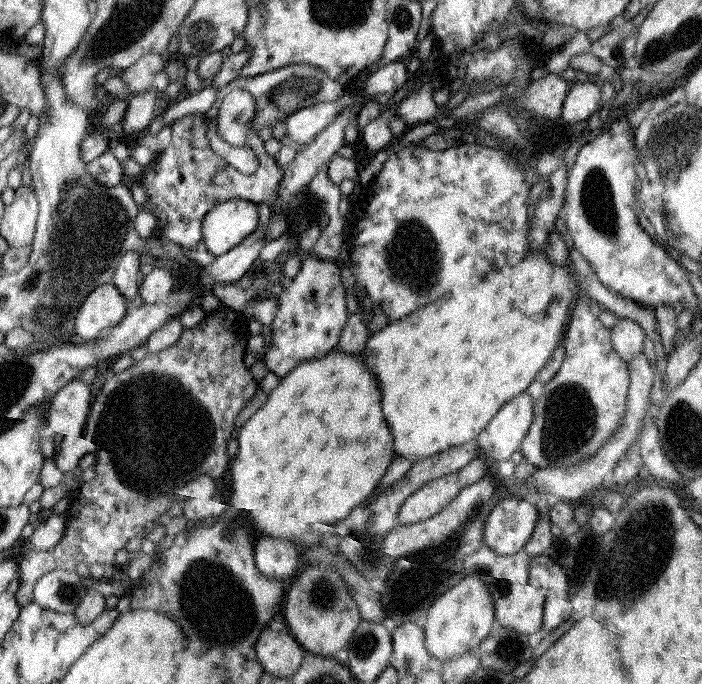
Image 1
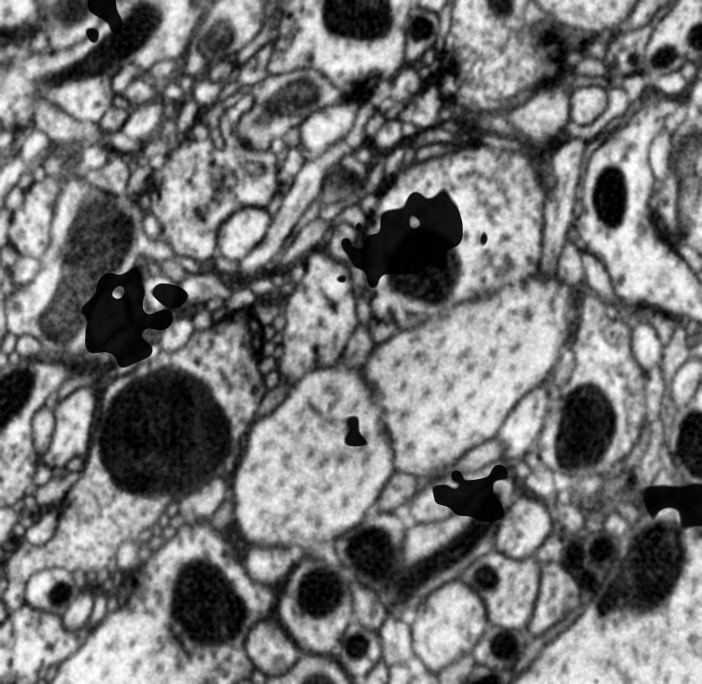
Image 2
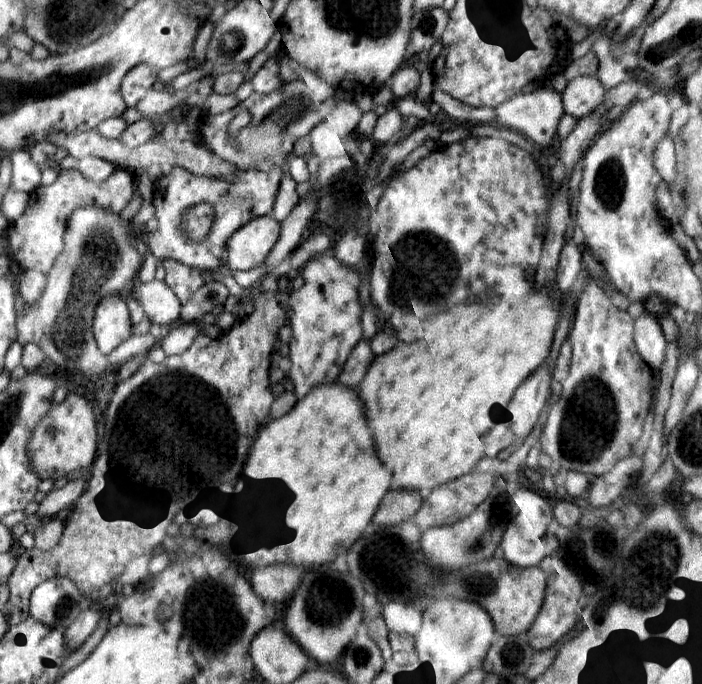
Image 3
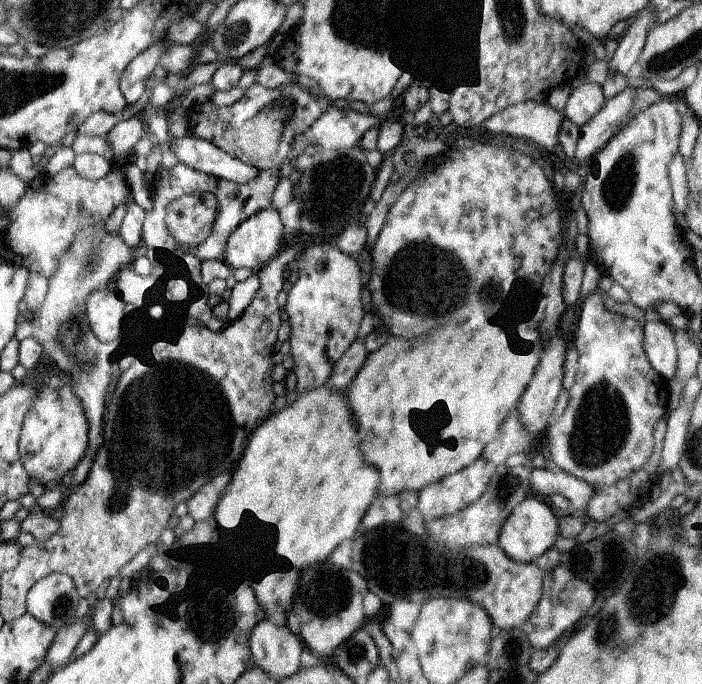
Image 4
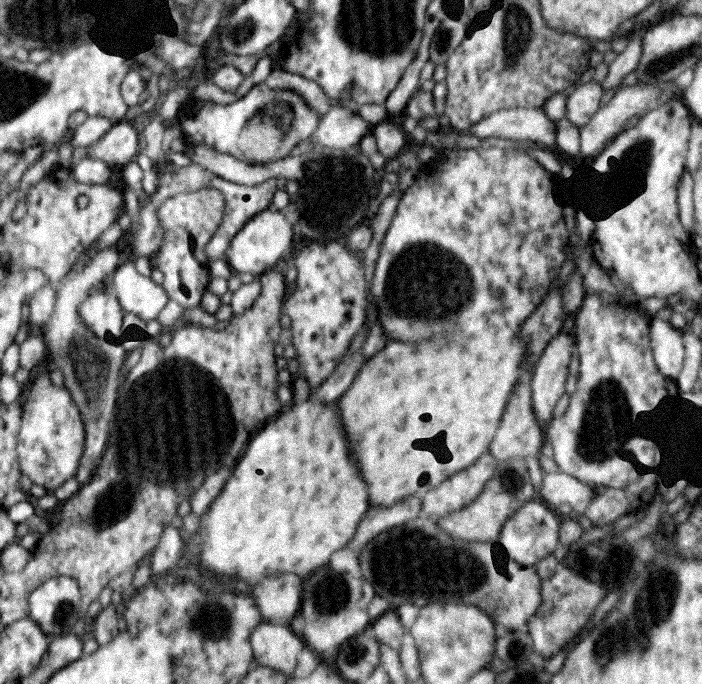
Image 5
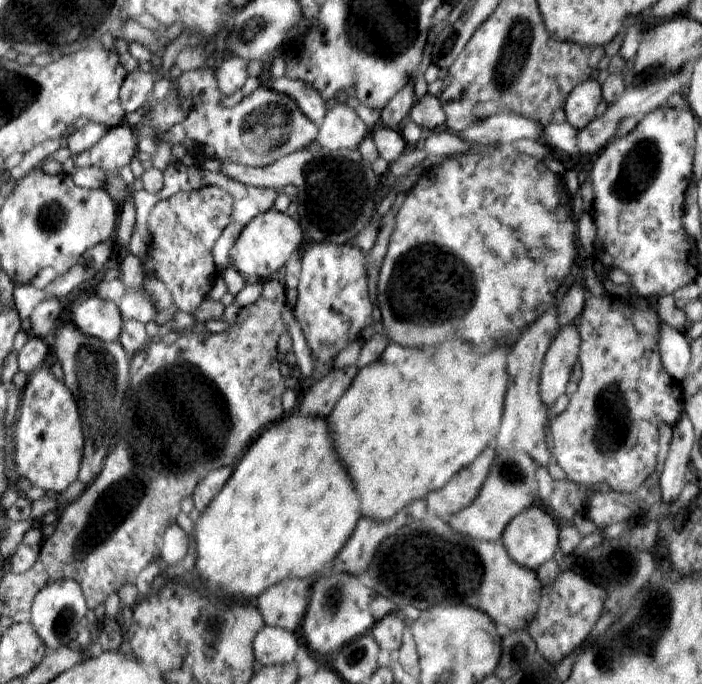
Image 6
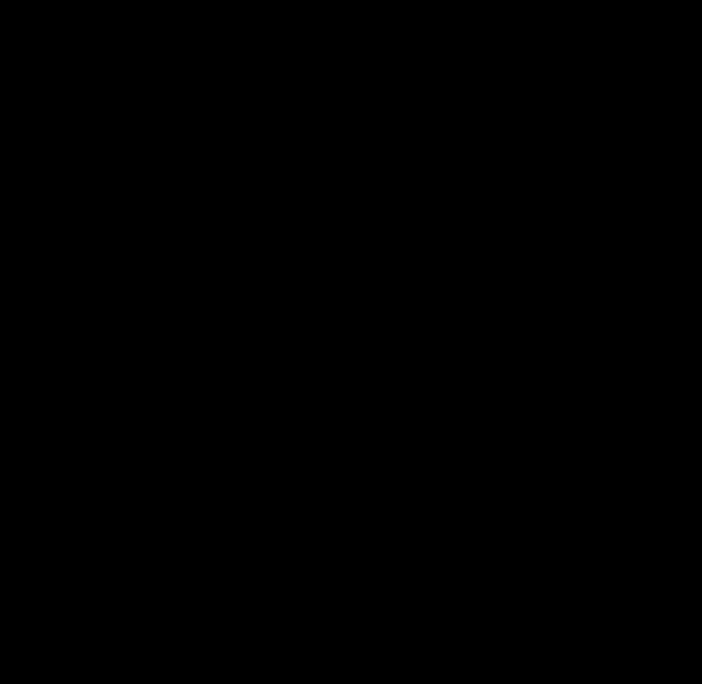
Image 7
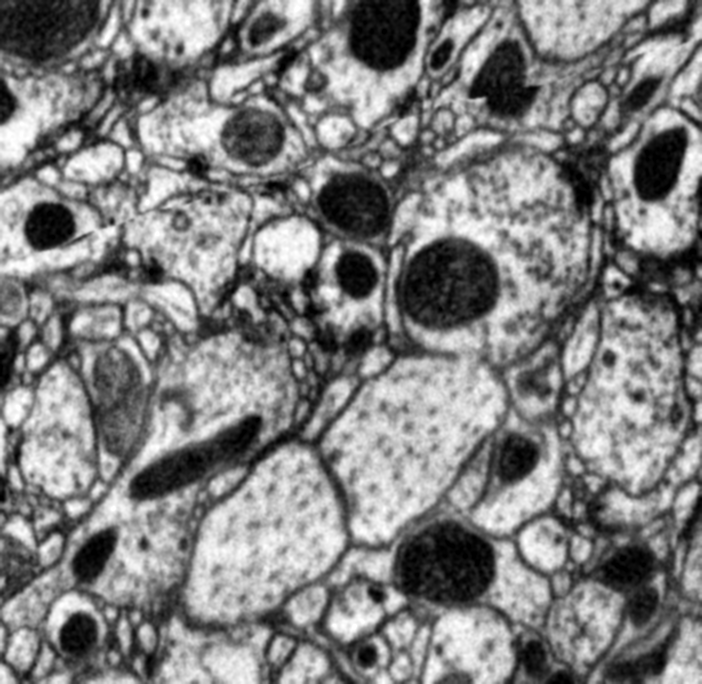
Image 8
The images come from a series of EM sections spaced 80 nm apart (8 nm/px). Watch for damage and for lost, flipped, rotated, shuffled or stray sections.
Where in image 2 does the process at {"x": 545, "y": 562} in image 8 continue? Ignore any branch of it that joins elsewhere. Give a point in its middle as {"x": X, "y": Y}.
{"x": 527, "y": 526}

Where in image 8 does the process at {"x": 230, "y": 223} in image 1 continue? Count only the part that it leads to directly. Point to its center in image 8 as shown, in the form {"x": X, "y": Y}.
{"x": 287, "y": 250}

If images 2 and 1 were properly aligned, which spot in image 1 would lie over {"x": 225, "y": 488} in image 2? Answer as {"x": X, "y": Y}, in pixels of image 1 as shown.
{"x": 216, "y": 485}

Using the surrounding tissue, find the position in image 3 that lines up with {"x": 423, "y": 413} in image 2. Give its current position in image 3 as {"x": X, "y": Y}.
{"x": 427, "y": 420}

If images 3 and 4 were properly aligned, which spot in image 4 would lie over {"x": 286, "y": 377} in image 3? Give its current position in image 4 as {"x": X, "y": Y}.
{"x": 282, "y": 370}

